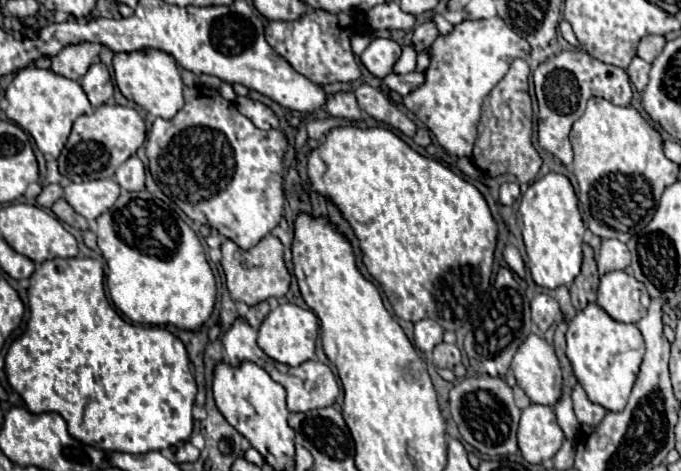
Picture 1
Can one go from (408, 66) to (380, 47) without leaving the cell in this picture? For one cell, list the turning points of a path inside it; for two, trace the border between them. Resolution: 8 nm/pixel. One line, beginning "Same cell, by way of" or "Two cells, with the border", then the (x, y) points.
Two cells, with the border (392, 73), (392, 65), (395, 64), (397, 58), (399, 58), (400, 53), (402, 52), (403, 44)

